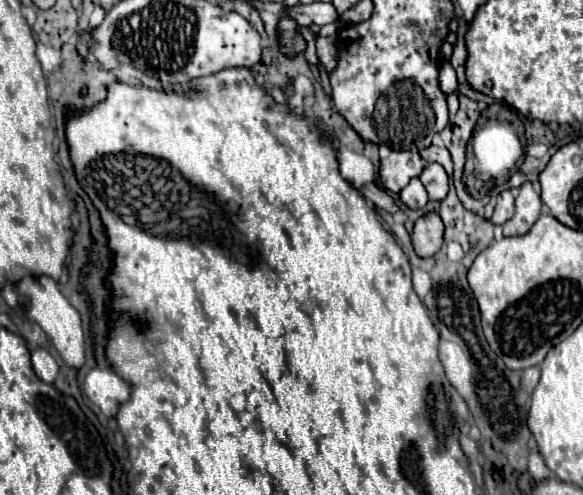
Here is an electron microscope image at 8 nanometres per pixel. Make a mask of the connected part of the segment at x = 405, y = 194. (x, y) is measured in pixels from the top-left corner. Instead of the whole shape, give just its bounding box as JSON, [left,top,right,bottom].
[400,179,428,209]

